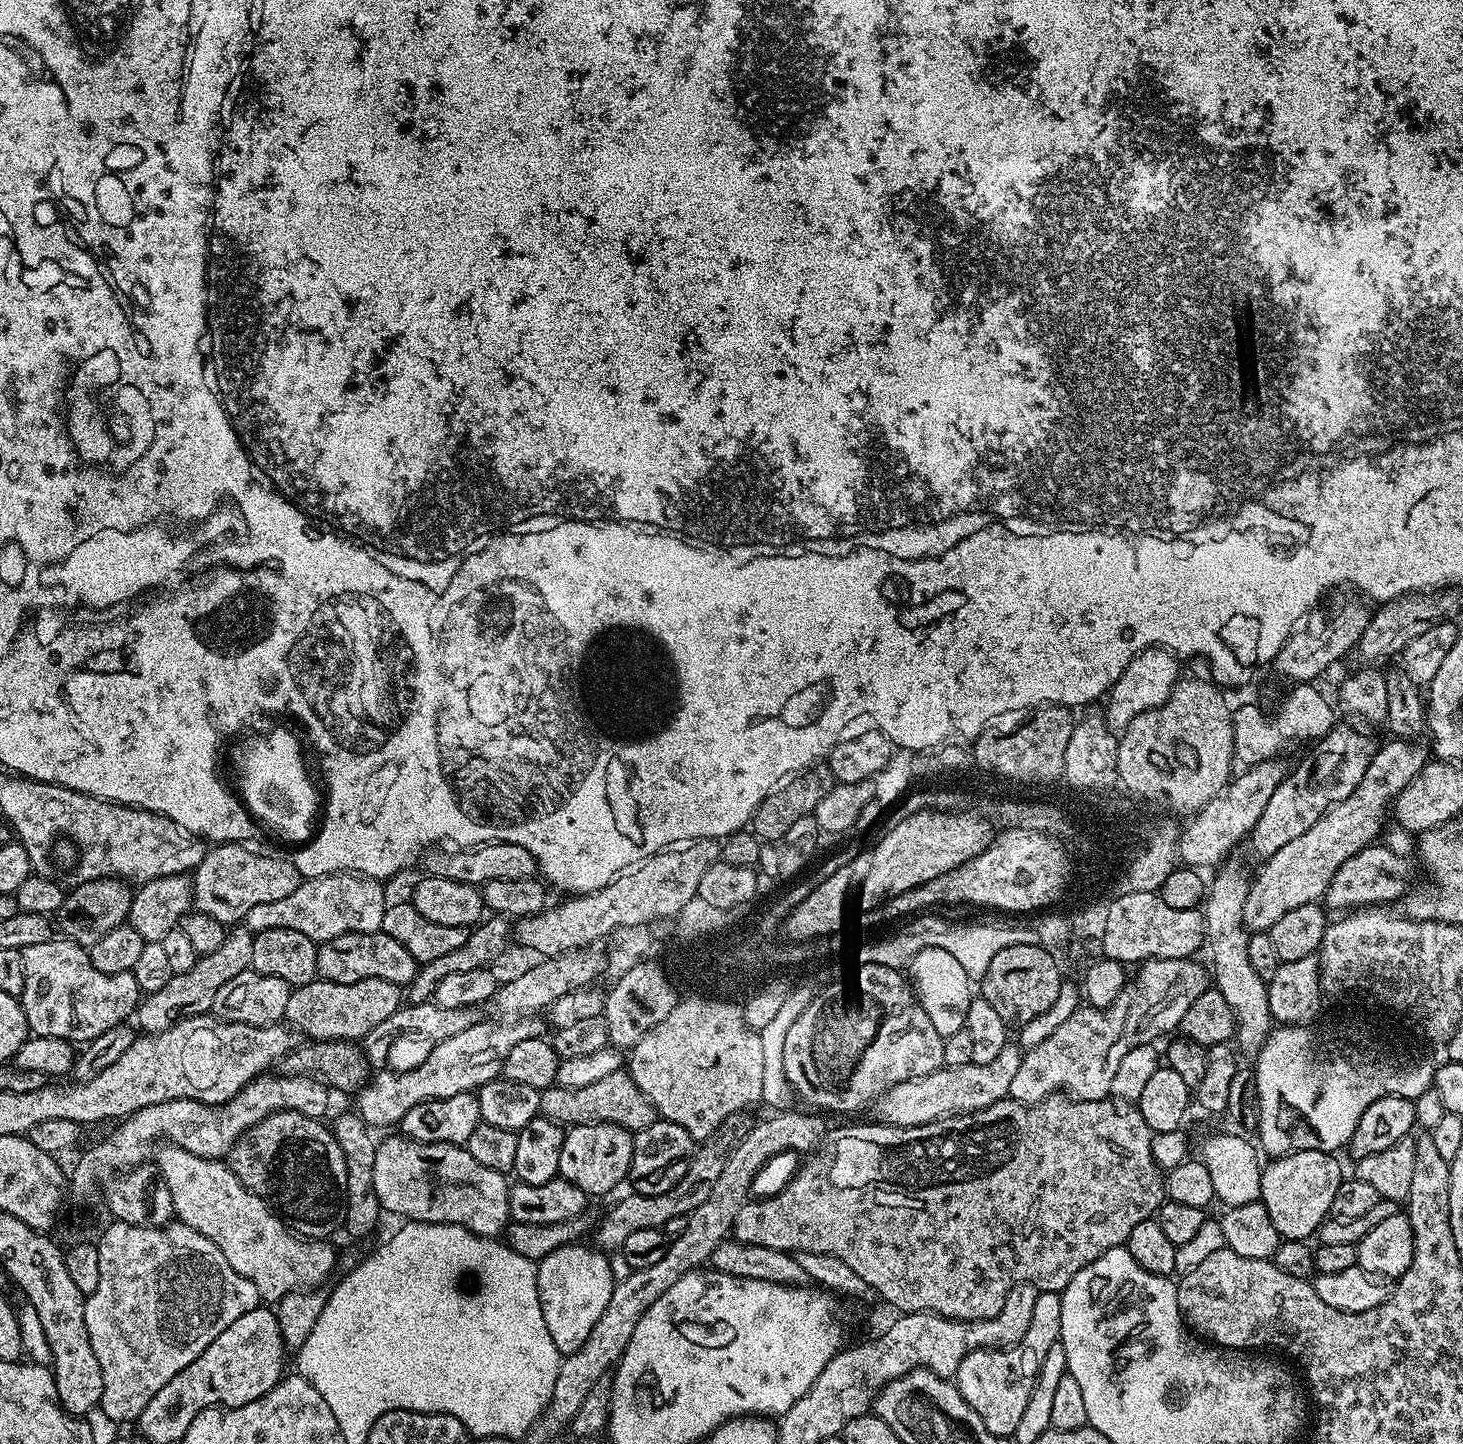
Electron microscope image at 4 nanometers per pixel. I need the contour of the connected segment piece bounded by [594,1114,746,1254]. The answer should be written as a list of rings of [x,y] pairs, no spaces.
[[[737,1114],[731,1116],[726,1122],[716,1127],[713,1136],[708,1137],[695,1149],[690,1166],[682,1178],[670,1190],[666,1190],[657,1196],[642,1196],[639,1194],[627,1194],[608,1213],[605,1214],[594,1228],[595,1247],[605,1254],[612,1254],[612,1251],[623,1249],[626,1237],[634,1234],[634,1230],[650,1230],[651,1228],[663,1229],[670,1222],[670,1218],[689,1216],[706,1198],[710,1198],[710,1190],[722,1178],[722,1170],[730,1158],[733,1147],[739,1142],[746,1131],[745,1117]]]

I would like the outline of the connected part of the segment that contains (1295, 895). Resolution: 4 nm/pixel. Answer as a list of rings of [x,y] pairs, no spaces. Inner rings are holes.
[[[1389,739],[1385,748],[1377,747],[1372,754],[1370,766],[1366,766],[1366,774],[1362,774],[1362,782],[1342,802],[1338,802],[1306,834],[1294,838],[1278,850],[1268,860],[1259,866],[1260,873],[1256,880],[1251,881],[1246,896],[1246,906],[1242,910],[1243,927],[1249,933],[1267,932],[1286,914],[1297,906],[1315,904],[1327,893],[1328,886],[1334,874],[1354,854],[1363,848],[1369,847],[1372,840],[1380,832],[1384,824],[1384,811],[1389,811],[1390,805],[1395,801],[1406,786],[1424,769],[1426,757],[1424,748],[1418,742],[1409,742],[1407,739]]]

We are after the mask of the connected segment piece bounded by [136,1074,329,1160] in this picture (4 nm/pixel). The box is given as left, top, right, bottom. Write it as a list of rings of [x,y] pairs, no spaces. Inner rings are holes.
[[[263,1074],[256,1077],[228,1103],[213,1106],[197,1100],[171,1100],[146,1106],[140,1113],[136,1132],[164,1132],[161,1141],[182,1147],[190,1154],[204,1159],[220,1160],[227,1157],[237,1140],[272,1112],[301,1112],[303,1116],[323,1117],[328,1108],[328,1092],[319,1079],[295,1074]]]

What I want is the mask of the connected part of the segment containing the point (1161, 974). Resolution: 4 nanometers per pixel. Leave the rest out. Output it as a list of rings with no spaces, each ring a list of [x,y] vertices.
[[[1166,958],[1165,960],[1146,960],[1135,969],[1136,977],[1129,979],[1124,988],[1114,998],[1114,1002],[1108,1008],[1094,1008],[1081,1006],[1067,1018],[1058,1030],[1050,1034],[1048,1038],[1036,1048],[1027,1049],[1023,1053],[1018,1074],[1010,1082],[1008,1096],[1017,1100],[1020,1104],[1037,1104],[1045,1100],[1047,1096],[1059,1093],[1063,1090],[1067,1095],[1077,1100],[1103,1100],[1111,1093],[1114,1074],[1118,1074],[1118,1065],[1134,1046],[1142,1046],[1159,1041],[1159,1036],[1172,1032],[1184,1023],[1186,1010],[1198,998],[1198,994],[1206,991],[1210,984],[1210,976],[1204,973],[1200,964],[1189,958]]]

